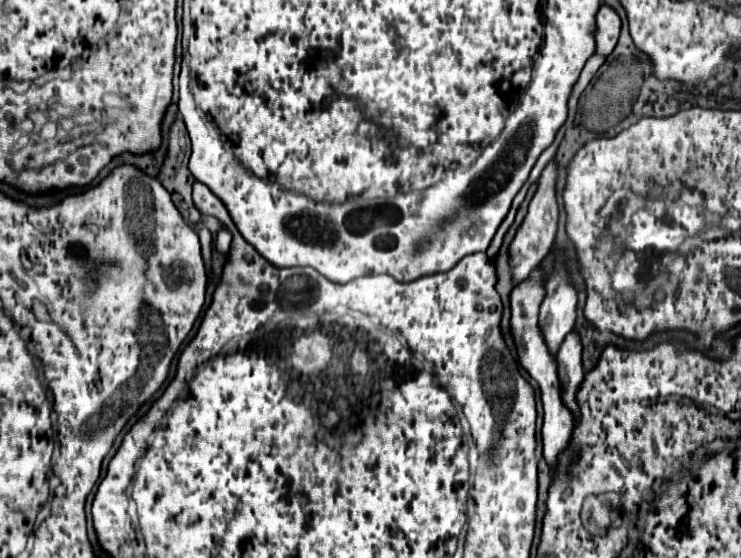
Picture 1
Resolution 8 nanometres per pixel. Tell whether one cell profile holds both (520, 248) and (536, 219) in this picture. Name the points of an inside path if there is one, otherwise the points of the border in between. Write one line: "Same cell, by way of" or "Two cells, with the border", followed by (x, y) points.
Same cell, by way of (522, 234)

